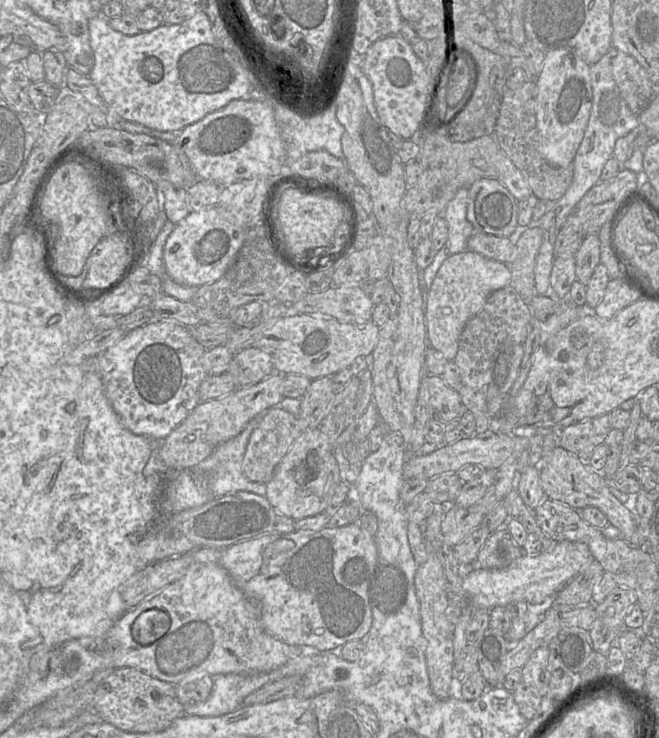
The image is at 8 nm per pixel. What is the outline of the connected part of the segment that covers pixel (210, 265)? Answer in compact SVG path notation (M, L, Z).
M218 205L192 210L175 224L166 240L163 261L167 274L175 282L192 287L217 281L235 260L245 240L247 228Z

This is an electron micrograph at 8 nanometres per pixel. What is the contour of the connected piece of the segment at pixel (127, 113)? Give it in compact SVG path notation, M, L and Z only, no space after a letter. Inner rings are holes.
M202 9L179 24L163 23L151 31L141 31L135 35L114 30L110 21L98 14L89 21L89 34L94 55L94 66L89 76L105 104L123 119L154 130L182 130L258 88L247 64L242 65L234 53L225 51L218 44Z

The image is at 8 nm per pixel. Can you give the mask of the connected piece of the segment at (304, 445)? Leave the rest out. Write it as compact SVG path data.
M308 428L295 440L266 483L265 497L277 512L296 521L323 513L340 482L327 436L317 428Z

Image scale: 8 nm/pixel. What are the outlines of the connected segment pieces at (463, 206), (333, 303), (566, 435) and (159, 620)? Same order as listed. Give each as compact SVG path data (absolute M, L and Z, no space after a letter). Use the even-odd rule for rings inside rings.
M460 188L449 201L442 216L448 226L448 238L445 245L437 251L432 263L422 270L424 289L430 289L443 262L452 255L467 250L469 238L476 233L467 220L468 188Z
M358 285L329 287L319 293L308 292L298 302L287 306L286 315L321 314L341 323L365 324L371 320L374 303Z
M609 414L591 418L559 430L558 445L589 463L594 450L605 443L610 430Z
M148 610L141 613L132 626L133 638L142 645L155 642L170 628L170 617L160 610Z

